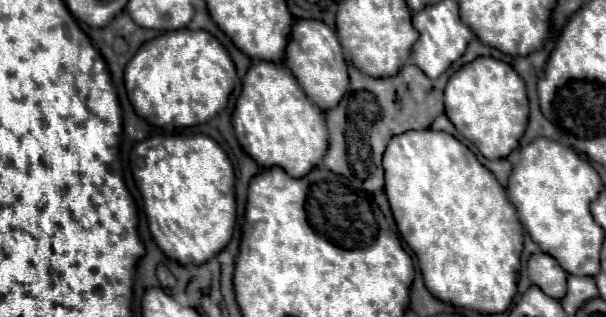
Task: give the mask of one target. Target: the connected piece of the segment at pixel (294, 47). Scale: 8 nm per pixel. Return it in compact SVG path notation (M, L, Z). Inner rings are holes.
M295 20L291 28L291 38L285 48L285 66L299 80L307 98L315 102L321 110L339 104L339 96L347 90L347 64L343 60L341 44L335 32L321 20Z

